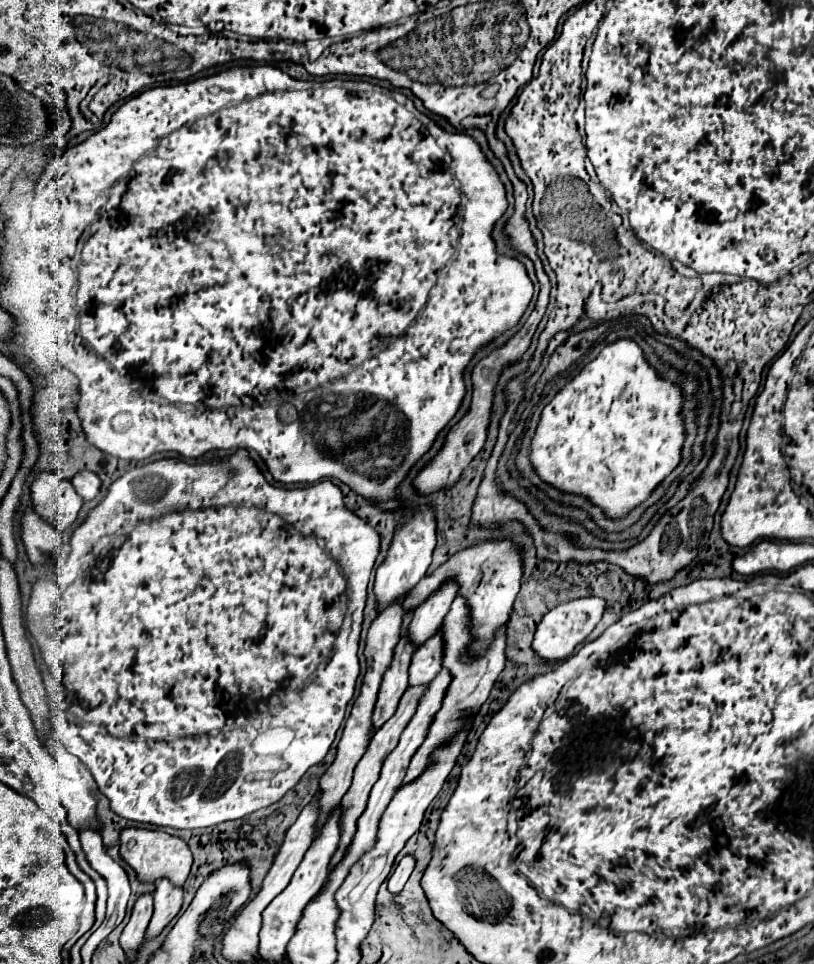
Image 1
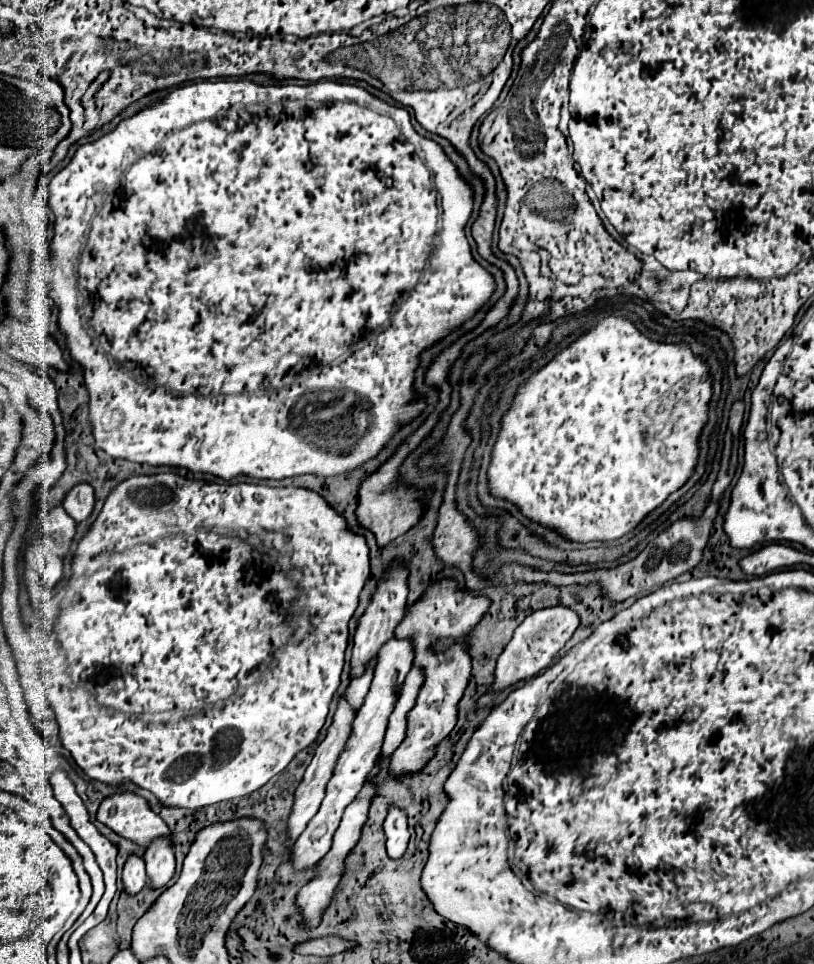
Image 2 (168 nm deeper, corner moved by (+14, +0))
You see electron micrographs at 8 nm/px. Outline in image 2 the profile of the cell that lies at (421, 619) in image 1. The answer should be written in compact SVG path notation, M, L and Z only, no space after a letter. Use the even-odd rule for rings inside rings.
M388 640L386 646L380 650L378 654L378 664L374 668L374 680L370 684L370 690L364 698L362 708L358 710L358 716L354 720L354 732L348 740L346 752L340 756L334 776L330 778L328 786L326 786L326 796L322 800L322 806L318 810L318 814L308 822L306 830L300 834L300 838L294 844L294 868L310 868L316 862L320 862L326 852L332 846L332 836L340 824L340 818L346 810L346 806L358 796L358 792L362 790L366 776L372 772L376 760L382 754L382 740L384 740L384 732L386 732L386 720L390 716L390 712L394 710L394 704L398 700L398 688L402 686L402 680L406 678L406 672L410 672L412 664L410 664L410 644L406 644L406 640Z

